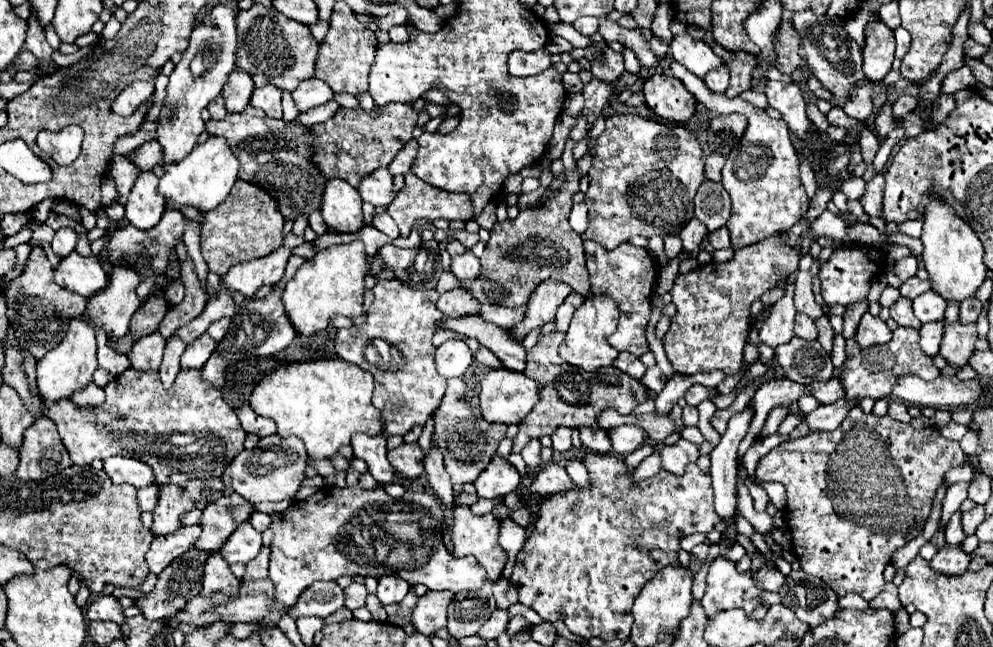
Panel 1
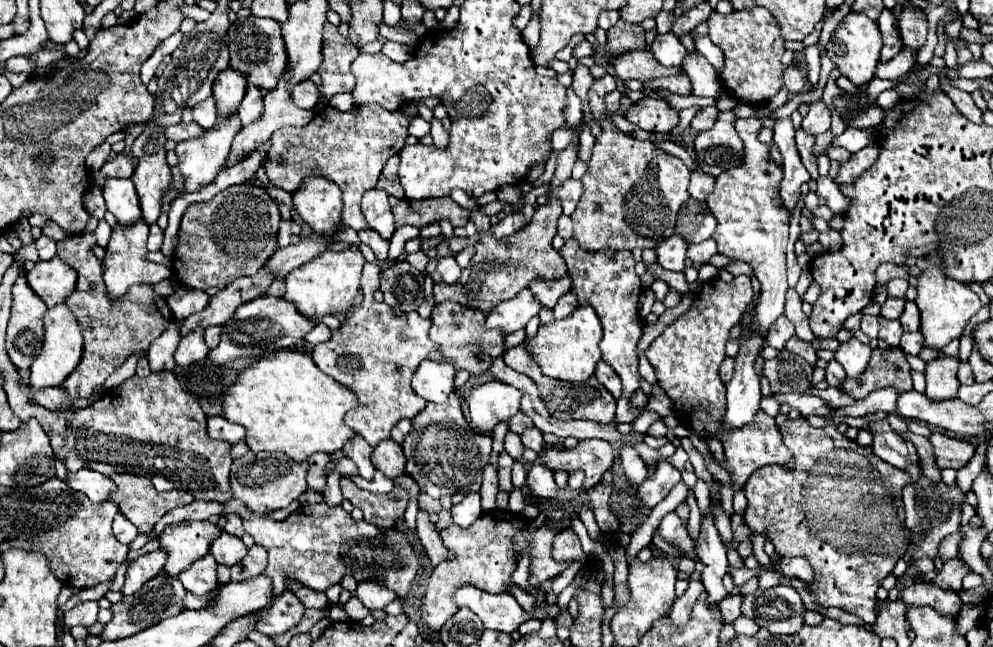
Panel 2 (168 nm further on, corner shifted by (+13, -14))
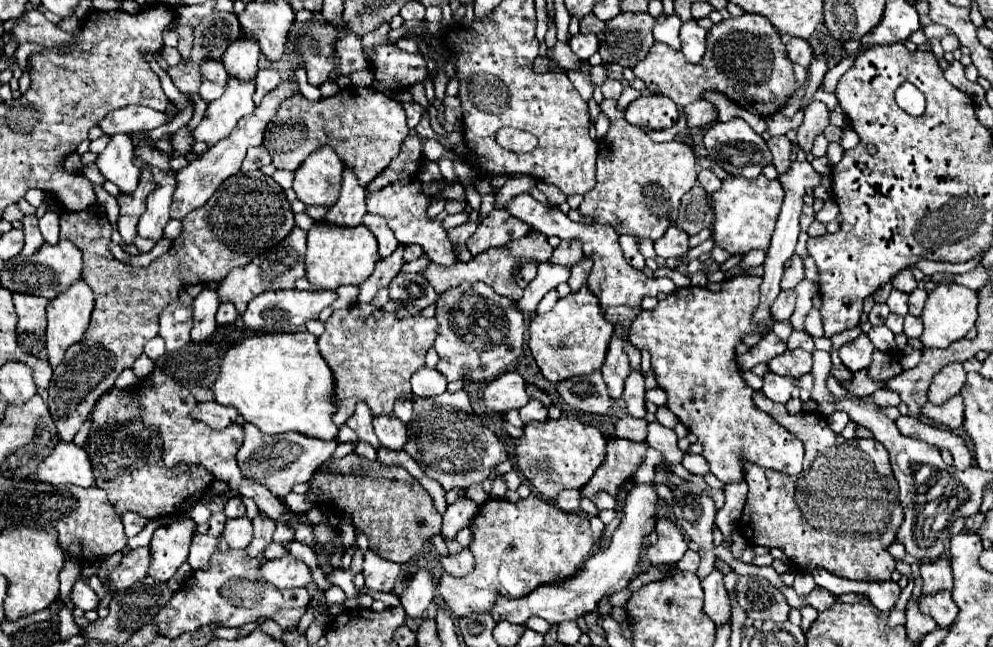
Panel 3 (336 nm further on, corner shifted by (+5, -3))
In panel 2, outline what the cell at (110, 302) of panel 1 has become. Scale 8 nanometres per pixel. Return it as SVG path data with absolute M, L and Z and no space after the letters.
M136 222L130 226L130 230L122 230L122 226L116 226L108 248L106 248L106 258L104 258L104 284L108 290L108 298L112 302L118 302L134 284L156 284L156 280L166 280L172 270L168 270L162 264L154 264L146 260L146 240L148 240L148 226L146 222Z

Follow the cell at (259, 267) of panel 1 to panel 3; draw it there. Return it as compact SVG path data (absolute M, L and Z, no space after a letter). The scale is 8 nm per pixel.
M346 165L342 173L342 189L338 201L328 211L326 221L334 225L360 225L362 217L366 215L366 189L354 175L354 171Z

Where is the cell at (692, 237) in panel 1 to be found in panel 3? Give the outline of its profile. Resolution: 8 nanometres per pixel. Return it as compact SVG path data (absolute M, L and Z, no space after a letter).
M670 225L666 229L666 233L654 241L654 249L656 249L656 255L662 259L682 257L690 249L688 247L688 235L686 235L686 231Z

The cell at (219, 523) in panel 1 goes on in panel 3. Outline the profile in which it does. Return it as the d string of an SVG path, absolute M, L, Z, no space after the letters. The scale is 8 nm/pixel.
M172 521L154 531L150 541L148 577L164 583L176 573L176 569L188 559L194 527L194 521Z

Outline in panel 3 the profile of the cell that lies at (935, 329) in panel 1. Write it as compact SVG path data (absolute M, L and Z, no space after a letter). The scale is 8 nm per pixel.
M914 315L904 317L904 335L906 337L920 337L922 335L922 319Z

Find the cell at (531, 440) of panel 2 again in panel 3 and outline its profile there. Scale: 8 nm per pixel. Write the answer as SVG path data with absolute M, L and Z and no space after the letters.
M530 399L530 401L526 403L526 407L520 409L520 417L522 417L524 423L530 423L530 421L544 421L544 419L548 417L548 409L546 409L540 401Z

